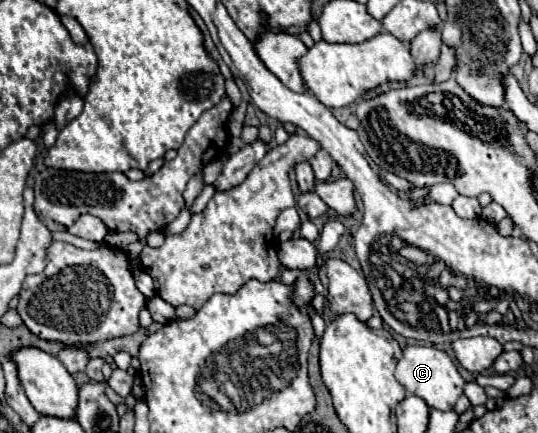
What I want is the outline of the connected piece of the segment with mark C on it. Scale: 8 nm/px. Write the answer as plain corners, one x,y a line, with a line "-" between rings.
413,344
403,348
403,356
397,362
395,378
405,386
409,394
423,398
431,408
437,410
453,408
457,398
463,394
463,386
465,386
465,380
457,372
455,362
443,350
437,350
435,346
423,346
423,344

